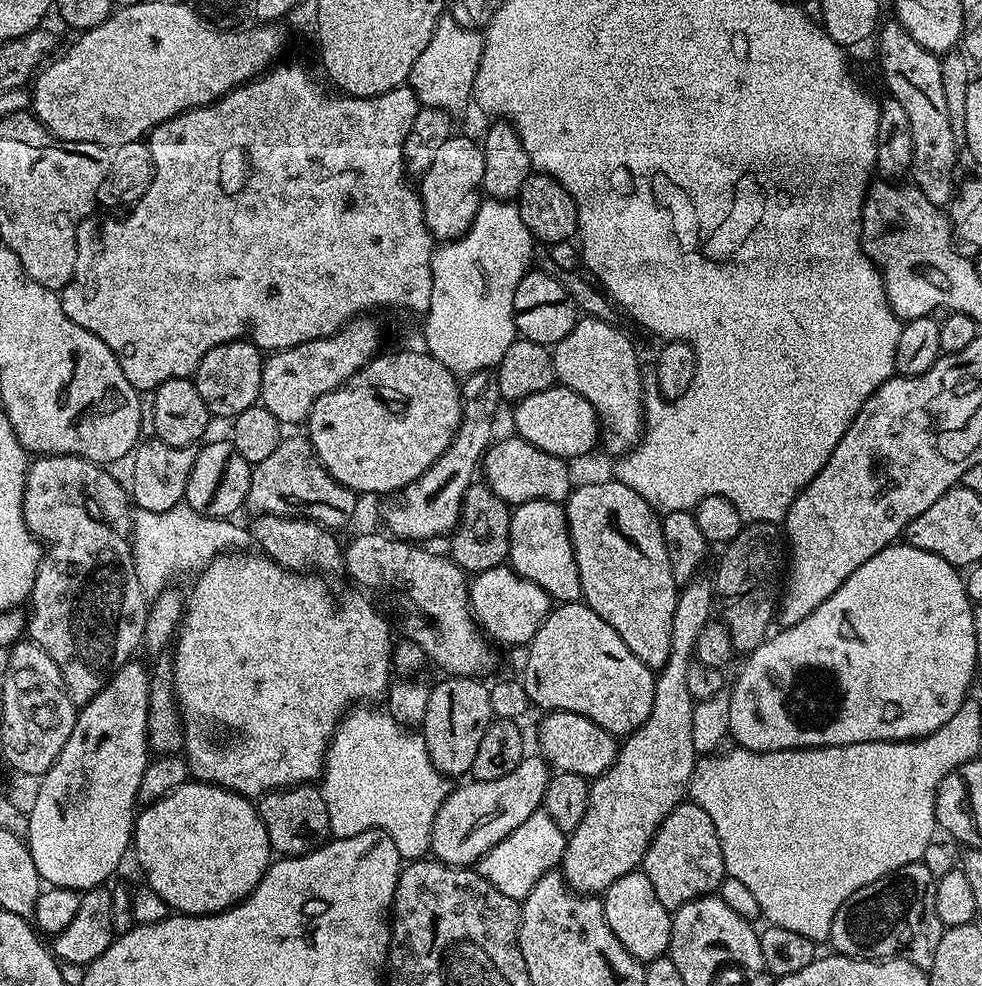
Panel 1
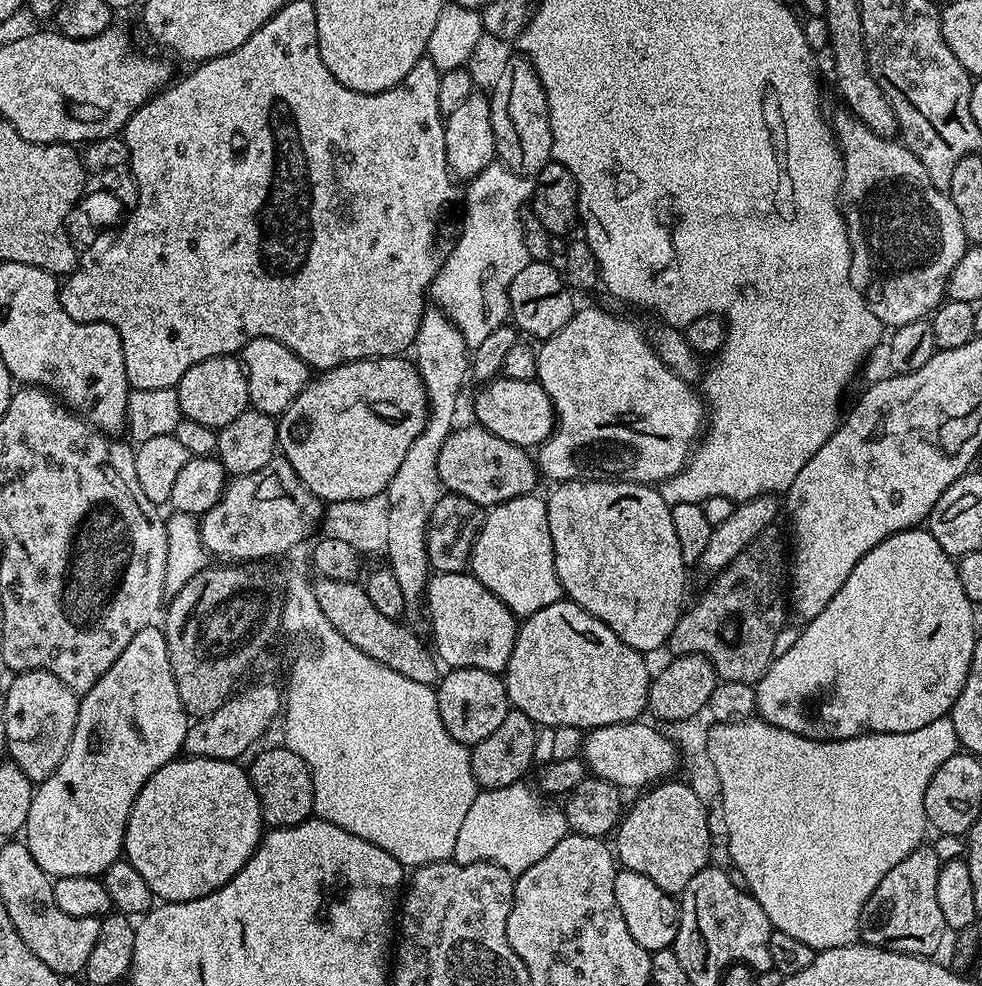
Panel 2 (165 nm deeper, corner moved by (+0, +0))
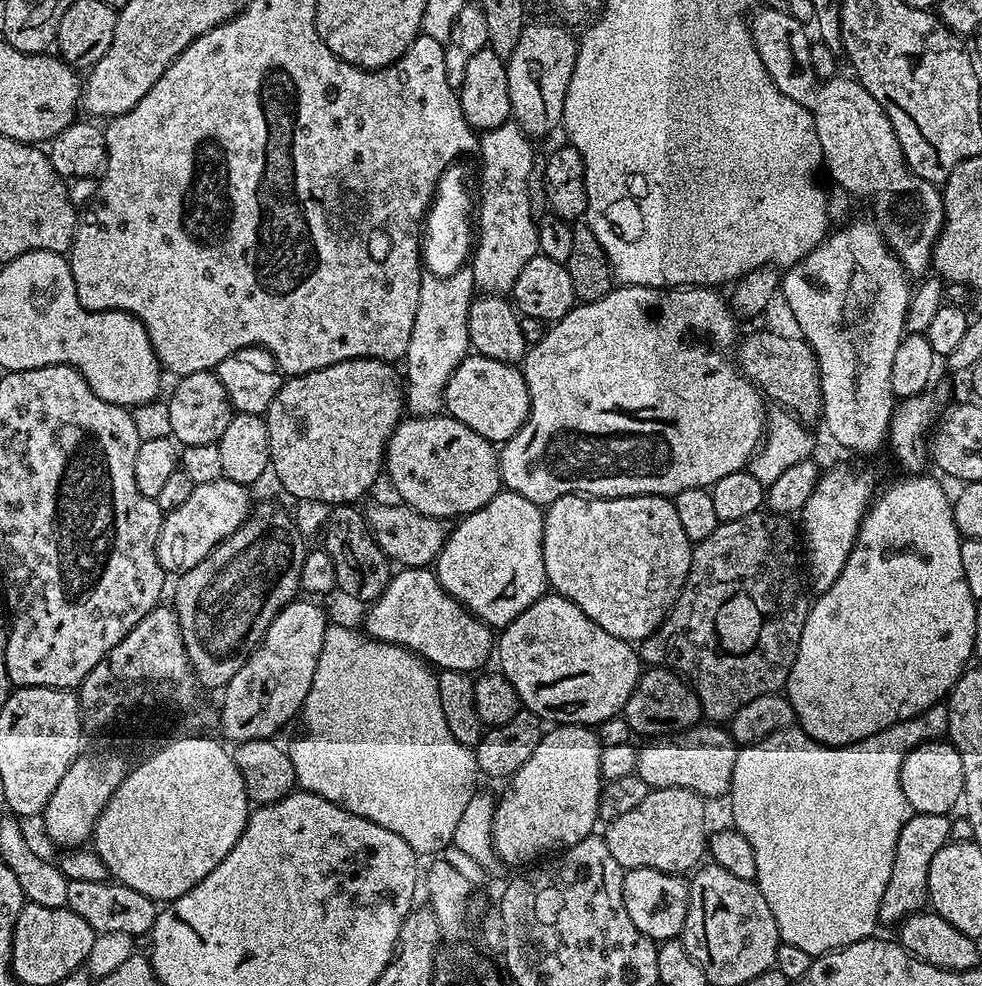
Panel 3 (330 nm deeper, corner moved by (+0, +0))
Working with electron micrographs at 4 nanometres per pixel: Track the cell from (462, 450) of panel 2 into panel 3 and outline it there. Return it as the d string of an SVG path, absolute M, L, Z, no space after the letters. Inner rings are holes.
M447 414L401 419L388 441L384 468L401 501L427 516L469 516L502 490L497 445Z

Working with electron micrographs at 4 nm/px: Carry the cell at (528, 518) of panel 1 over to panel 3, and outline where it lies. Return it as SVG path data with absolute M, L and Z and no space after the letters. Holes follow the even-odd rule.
M501 490L489 504L451 529L434 561L438 582L459 604L493 630L503 630L549 591L544 561L544 514L539 504Z

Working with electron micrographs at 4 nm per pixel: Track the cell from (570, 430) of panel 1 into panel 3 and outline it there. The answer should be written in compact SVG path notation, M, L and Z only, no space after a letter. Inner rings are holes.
M468 354L450 375L444 390L443 407L447 415L500 446L504 441L514 438L514 434L518 434L518 430L526 422L530 412L530 394L524 381L524 373L517 365Z

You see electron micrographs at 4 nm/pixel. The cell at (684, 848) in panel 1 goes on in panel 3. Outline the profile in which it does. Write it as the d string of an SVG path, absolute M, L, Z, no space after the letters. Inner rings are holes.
M654 788L634 810L607 821L602 835L618 866L688 874L705 859L710 829L704 825L705 797L689 788Z

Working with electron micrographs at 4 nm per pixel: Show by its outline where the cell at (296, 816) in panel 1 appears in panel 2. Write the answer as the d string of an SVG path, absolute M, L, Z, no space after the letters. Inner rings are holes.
M279 746L280 748L268 748L265 752L260 752L252 760L252 765L247 765L246 771L252 785L260 798L260 818L261 821L269 829L273 828L289 828L290 826L298 826L302 822L306 822L313 815L312 807L314 806L314 782L310 770L306 766L306 762L302 762L302 758L297 752L291 752L287 746Z

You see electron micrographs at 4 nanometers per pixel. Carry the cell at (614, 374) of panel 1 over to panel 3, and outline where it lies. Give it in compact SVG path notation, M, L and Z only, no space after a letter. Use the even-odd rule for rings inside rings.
M637 284L616 286L605 297L598 298L597 301L577 303L563 318L555 321L545 331L544 337L536 344L531 345L524 354L522 371L524 373L524 381L528 387L528 393L530 394L530 412L526 418L526 422L518 430L518 434L514 434L514 438L504 441L502 447L499 449L501 485L509 492L522 494L522 498L530 498L530 502L547 506L553 504L558 498L577 494L595 496L597 498L607 498L609 496L667 496L669 498L675 498L682 490L690 490L691 488L711 489L712 484L718 482L718 478L726 478L726 474L734 474L735 472L741 471L747 465L744 463L747 460L749 463L755 457L766 435L766 411L764 412L766 400L761 391L747 377L741 375L737 365L734 363L733 357L729 353L728 356L724 353L728 347L731 349L737 343L738 335L736 336L736 324L738 324L738 320L729 305L729 301L724 296L723 298L720 297L716 292L719 291L712 286L685 286L683 288L647 288L646 286L638 286Z

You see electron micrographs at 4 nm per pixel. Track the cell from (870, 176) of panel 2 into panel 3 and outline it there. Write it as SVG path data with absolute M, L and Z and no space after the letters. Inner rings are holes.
M762 8L751 13L750 27L766 74L786 98L811 112L822 164L833 182L850 195L872 203L871 219L905 272L912 278L923 277L927 273L924 271L932 268L932 251L944 225L941 189L910 171L886 110L878 106L859 80L847 80L843 74L831 78L816 75L810 62L810 39L800 29L799 18L780 8Z

